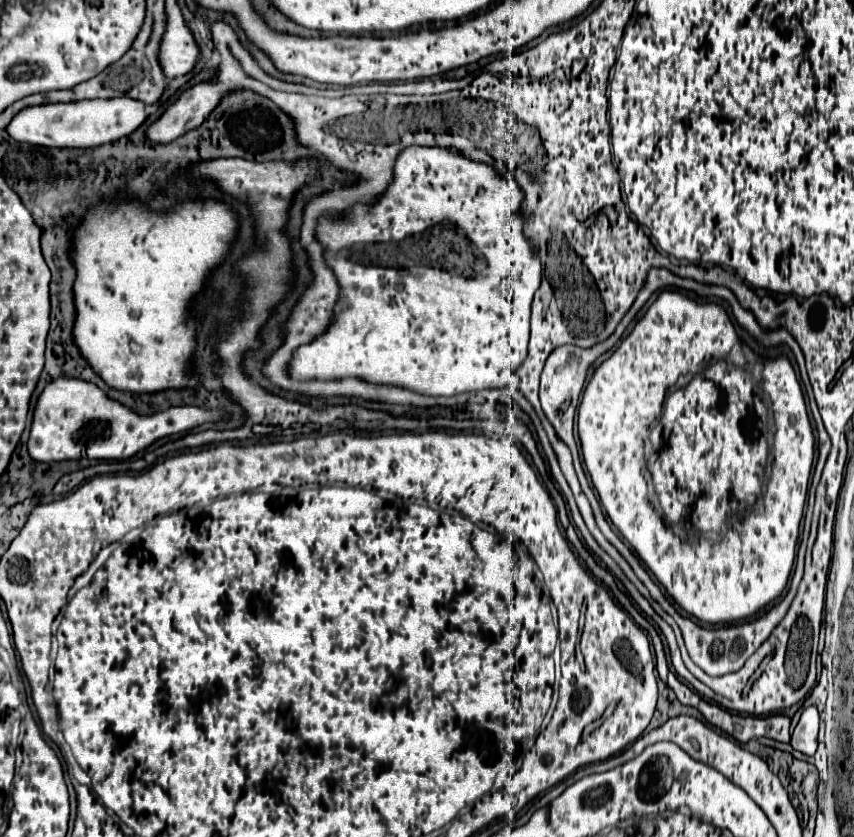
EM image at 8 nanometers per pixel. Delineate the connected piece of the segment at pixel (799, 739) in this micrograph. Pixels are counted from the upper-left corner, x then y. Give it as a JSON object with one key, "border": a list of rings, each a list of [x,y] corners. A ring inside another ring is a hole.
{"border":[[[814,706],[806,708],[800,716],[800,722],[796,724],[794,732],[792,732],[792,740],[790,740],[790,746],[806,756],[812,756],[816,752],[816,746],[818,746],[818,710]]]}

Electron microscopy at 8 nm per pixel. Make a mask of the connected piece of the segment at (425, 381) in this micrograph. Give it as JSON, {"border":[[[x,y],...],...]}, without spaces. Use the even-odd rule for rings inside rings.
{"border":[[[406,146],[392,170],[392,180],[388,188],[374,202],[358,202],[344,210],[340,216],[324,212],[316,224],[316,240],[324,248],[324,262],[334,272],[340,298],[334,304],[332,324],[324,330],[324,334],[316,336],[310,344],[302,344],[292,352],[288,362],[288,376],[292,380],[342,380],[342,378],[360,378],[370,384],[386,384],[400,386],[406,390],[414,390],[426,396],[456,396],[464,392],[490,390],[490,388],[506,388],[510,384],[510,376],[522,362],[526,360],[528,340],[530,340],[530,302],[534,292],[542,282],[542,264],[538,258],[538,248],[526,238],[524,224],[528,216],[522,212],[524,192],[510,178],[504,176],[496,166],[478,162],[468,158],[454,148],[430,148],[430,146]]]}

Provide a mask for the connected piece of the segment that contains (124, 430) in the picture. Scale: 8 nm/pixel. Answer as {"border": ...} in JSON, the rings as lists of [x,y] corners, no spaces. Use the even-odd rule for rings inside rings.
{"border":[[[60,376],[50,380],[38,396],[28,452],[38,462],[60,462],[60,460],[78,460],[78,458],[98,458],[98,460],[126,460],[136,452],[144,450],[158,438],[186,432],[198,424],[220,420],[220,410],[202,410],[194,406],[172,406],[164,412],[142,416],[124,404],[106,396],[96,384]]]}

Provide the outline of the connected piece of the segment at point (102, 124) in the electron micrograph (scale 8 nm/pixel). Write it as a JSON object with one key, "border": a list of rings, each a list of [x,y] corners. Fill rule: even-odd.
{"border":[[[132,98],[114,100],[80,100],[80,102],[56,102],[22,108],[6,126],[6,132],[18,140],[36,146],[56,146],[56,148],[86,148],[100,146],[122,136],[132,134],[146,120],[144,104]]]}

